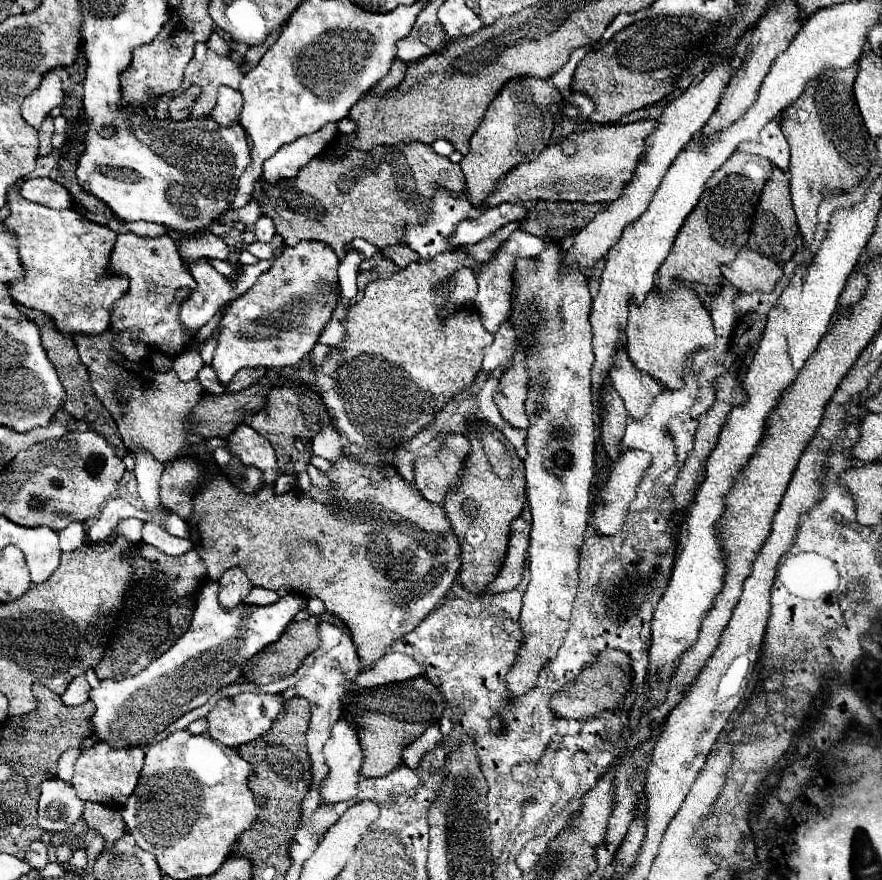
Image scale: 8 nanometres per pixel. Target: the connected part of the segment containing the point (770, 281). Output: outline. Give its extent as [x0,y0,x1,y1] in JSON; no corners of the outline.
[722,248,784,292]

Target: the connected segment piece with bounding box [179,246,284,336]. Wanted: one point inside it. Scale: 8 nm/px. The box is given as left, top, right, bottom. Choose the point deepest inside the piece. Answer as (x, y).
(214, 290)

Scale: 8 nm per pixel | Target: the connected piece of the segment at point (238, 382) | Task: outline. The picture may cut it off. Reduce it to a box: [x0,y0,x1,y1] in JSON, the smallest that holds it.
[226,368,266,392]

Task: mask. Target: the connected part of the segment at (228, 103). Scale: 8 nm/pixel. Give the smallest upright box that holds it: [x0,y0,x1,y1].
[210,86,242,126]

